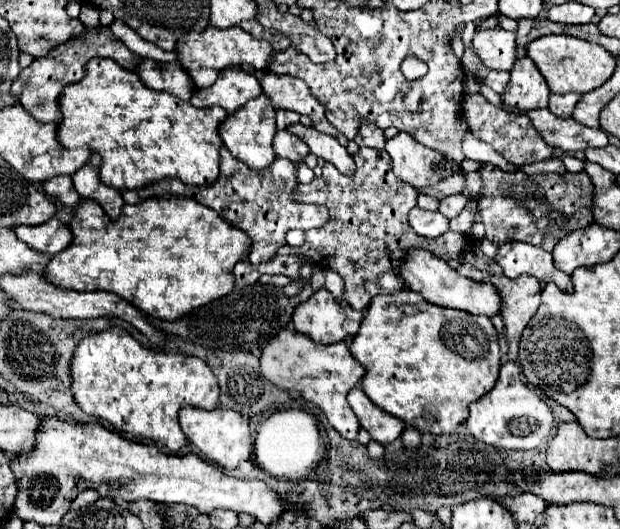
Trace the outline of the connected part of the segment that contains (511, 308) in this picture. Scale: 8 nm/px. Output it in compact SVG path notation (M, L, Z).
M493 275L487 279L501 295L501 317L505 323L505 339L509 347L509 361L517 361L519 337L539 307L541 283L531 275L507 279Z

